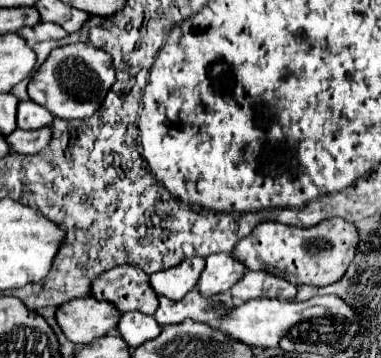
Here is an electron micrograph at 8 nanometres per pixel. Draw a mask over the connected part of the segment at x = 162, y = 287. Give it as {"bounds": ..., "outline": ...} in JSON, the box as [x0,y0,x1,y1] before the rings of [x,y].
{"bounds":[149,258,205,300],"outline":[[[189,258],[169,270],[151,274],[149,284],[151,288],[155,288],[159,296],[167,296],[169,300],[181,300],[187,292],[195,288],[203,268],[205,268],[203,258]]]}

